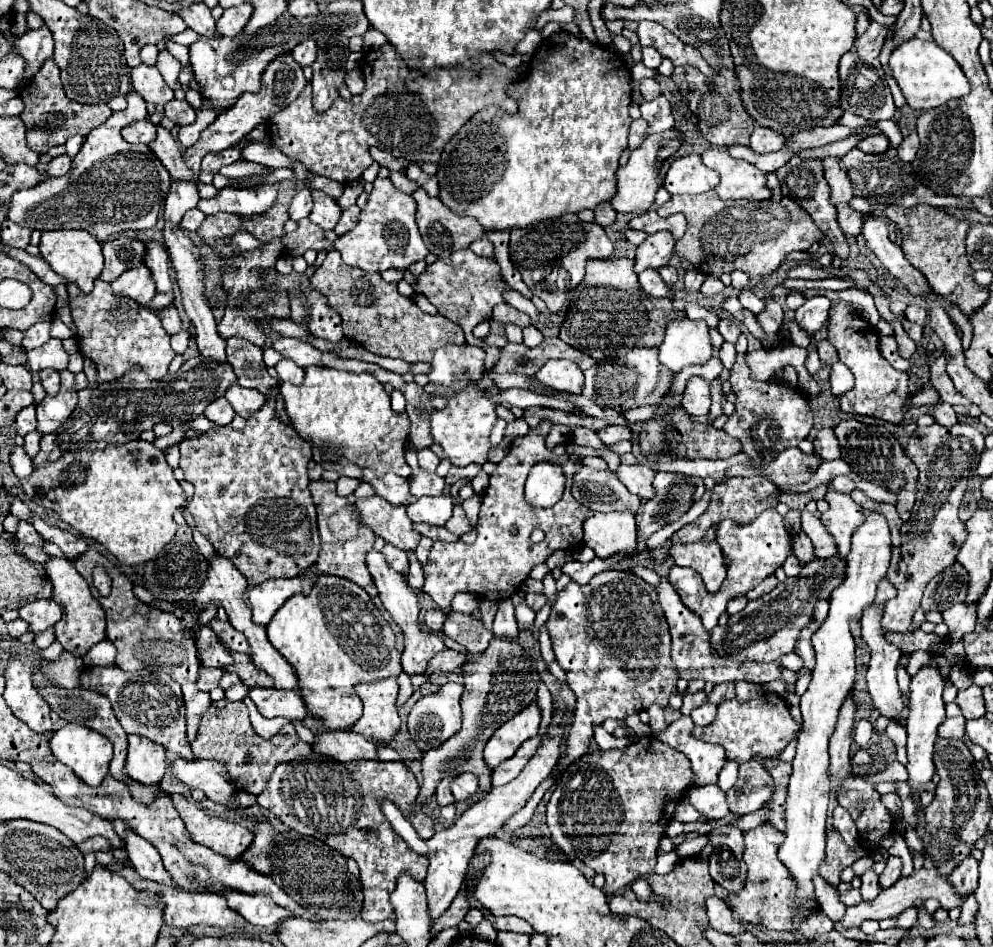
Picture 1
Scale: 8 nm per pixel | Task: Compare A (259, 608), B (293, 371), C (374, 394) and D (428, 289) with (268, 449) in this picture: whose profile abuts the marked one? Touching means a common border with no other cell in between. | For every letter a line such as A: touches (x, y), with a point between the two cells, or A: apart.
A: touches (277, 577)
B: apart
C: touches (303, 439)
D: apart

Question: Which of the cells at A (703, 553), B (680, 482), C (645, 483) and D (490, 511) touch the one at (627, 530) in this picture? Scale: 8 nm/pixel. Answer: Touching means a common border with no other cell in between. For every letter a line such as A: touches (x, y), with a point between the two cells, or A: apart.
A: apart
B: touches (637, 528)
C: apart
D: touches (583, 528)

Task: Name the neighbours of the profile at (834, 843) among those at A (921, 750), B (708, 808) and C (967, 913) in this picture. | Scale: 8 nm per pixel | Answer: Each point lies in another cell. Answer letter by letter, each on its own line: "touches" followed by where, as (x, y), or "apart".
A: apart
B: apart
C: apart

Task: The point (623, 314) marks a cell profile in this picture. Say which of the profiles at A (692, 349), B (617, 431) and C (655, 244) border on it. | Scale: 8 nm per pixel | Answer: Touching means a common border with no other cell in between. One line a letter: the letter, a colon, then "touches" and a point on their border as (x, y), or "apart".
A: touches (665, 328)
B: apart
C: touches (633, 268)

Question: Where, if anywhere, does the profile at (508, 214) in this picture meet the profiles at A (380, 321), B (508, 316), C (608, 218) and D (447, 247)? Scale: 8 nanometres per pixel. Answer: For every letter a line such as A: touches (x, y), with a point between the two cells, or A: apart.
A: apart
B: apart
C: touches (600, 202)
D: touches (462, 215)

